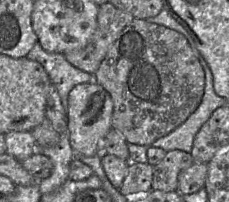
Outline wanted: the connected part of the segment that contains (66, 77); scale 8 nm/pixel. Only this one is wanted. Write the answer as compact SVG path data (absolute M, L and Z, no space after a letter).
M38 42L26 57L30 60L36 60L44 67L51 83L61 97L66 114L68 96L72 88L81 83L96 83L95 74L90 74L74 67L63 53L48 52Z

